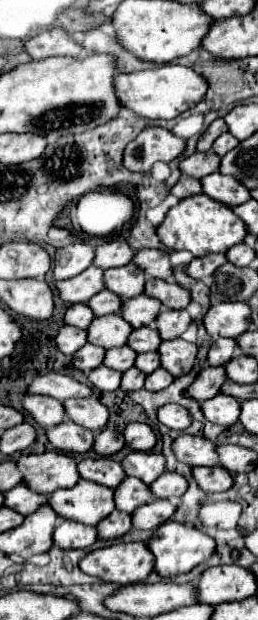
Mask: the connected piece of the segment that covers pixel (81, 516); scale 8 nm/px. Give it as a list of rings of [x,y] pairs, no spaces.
[[[78,480],[76,486],[56,490],[48,498],[52,510],[62,520],[74,520],[86,526],[96,526],[114,506],[114,490],[94,482]]]

